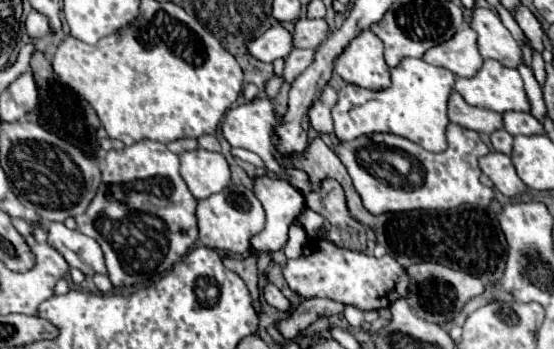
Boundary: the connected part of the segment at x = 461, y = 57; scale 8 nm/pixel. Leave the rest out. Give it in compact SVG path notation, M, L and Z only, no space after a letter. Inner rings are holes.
M463 27L449 41L435 45L423 57L427 63L445 67L457 77L473 77L481 69L483 57L477 47L477 33L471 27Z

